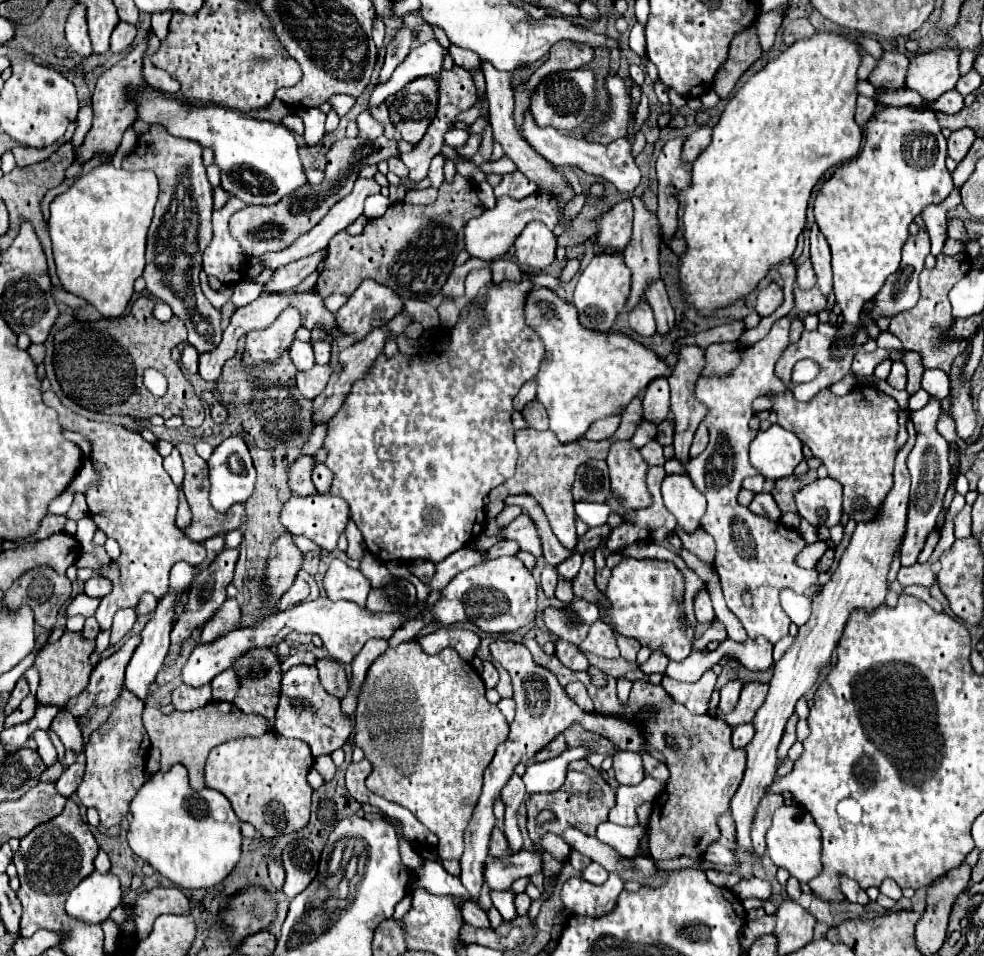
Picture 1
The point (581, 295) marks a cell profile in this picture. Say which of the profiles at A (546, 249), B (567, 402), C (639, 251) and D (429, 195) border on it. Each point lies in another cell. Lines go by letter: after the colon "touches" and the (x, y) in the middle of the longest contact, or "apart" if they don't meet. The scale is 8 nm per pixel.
A: apart
B: touches (584, 325)
C: touches (630, 283)
D: apart

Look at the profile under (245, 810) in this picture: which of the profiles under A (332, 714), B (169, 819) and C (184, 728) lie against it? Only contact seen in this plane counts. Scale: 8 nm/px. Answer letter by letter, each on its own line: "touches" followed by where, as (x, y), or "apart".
A: touches (297, 739)
B: touches (227, 799)
C: touches (224, 743)

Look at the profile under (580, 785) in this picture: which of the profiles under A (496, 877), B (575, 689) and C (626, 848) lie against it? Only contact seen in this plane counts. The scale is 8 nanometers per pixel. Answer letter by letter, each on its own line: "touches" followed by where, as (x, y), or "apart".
A: touches (540, 858)
B: apart
C: touches (598, 825)

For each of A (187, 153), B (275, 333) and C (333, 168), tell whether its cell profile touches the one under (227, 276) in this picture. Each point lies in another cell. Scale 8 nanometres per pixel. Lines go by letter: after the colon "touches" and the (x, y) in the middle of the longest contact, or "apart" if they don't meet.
A: touches (209, 242)
B: apart
C: touches (233, 236)

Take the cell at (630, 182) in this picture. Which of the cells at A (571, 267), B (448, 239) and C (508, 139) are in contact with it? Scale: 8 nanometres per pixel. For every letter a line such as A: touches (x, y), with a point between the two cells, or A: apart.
A: apart
B: apart
C: touches (534, 149)

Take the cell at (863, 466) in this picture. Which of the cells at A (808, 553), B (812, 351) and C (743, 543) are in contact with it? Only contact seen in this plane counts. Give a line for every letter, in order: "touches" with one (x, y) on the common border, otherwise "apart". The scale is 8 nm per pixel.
A: apart
B: touches (805, 401)
C: touches (775, 392)

